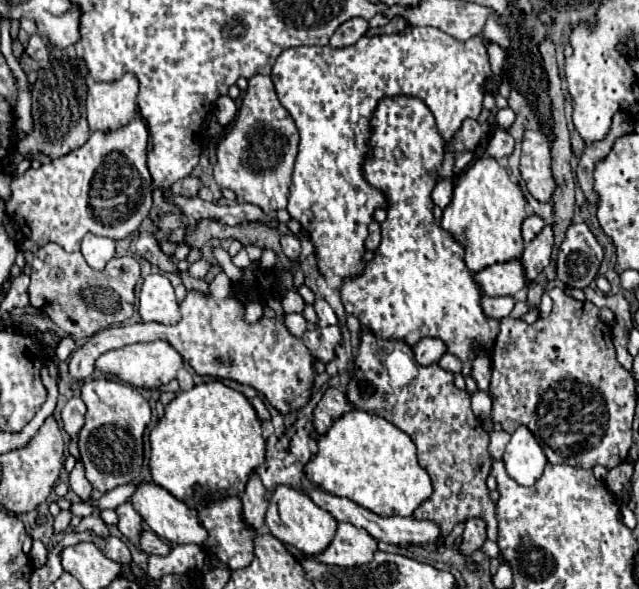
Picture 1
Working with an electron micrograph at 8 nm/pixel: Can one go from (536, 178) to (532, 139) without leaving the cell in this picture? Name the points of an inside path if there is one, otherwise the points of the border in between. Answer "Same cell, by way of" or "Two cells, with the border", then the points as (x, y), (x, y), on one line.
Same cell, by way of (537, 175)

